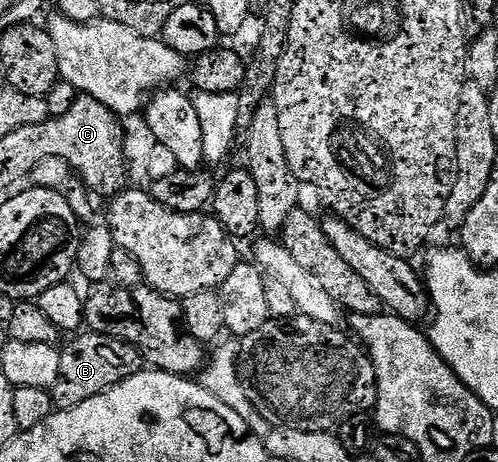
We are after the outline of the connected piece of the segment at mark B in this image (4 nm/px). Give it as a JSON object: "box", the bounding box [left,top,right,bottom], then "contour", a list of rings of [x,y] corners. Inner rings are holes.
{"box":[51,330,146,410],"contour":[[[91,330],[81,331],[73,335],[68,345],[63,345],[60,353],[62,370],[51,394],[55,400],[55,407],[63,410],[73,408],[114,386],[118,386],[126,378],[138,374],[145,367],[146,361],[139,348],[130,342],[107,336],[101,332]]]}

